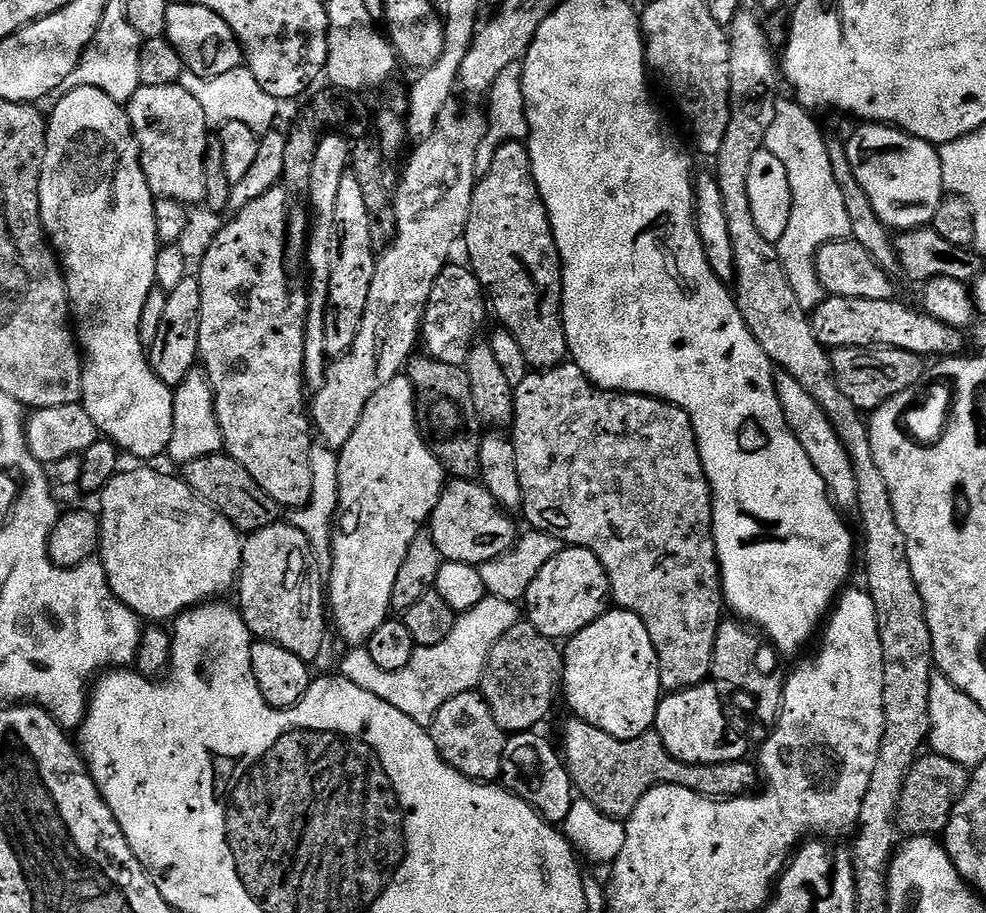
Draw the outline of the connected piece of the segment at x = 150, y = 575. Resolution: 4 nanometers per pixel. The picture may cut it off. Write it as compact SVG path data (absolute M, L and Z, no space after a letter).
M136 466L133 472L121 470L99 493L100 508L98 507L98 515L100 518L100 551L98 559L104 565L104 573L108 579L110 590L114 593L127 608L132 611L136 617L144 622L168 622L175 621L177 616L188 611L190 608L199 608L201 604L211 601L219 592L233 591L234 585L237 583L240 574L240 563L242 562L242 550L244 549L244 540L242 533L231 524L220 512L216 511L211 504L207 504L205 500L199 500L193 494L191 488L179 475L167 476L164 472L155 472L152 466Z

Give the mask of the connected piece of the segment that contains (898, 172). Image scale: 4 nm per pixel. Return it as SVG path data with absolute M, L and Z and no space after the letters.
M868 122L860 132L864 147L862 183L874 206L874 214L890 230L907 230L931 225L946 193L942 182L942 162L937 145L911 136L891 124Z

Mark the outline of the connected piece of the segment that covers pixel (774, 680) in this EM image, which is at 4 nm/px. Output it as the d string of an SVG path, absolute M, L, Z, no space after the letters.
M726 618L720 623L716 635L714 658L711 659L711 679L738 688L757 699L756 718L765 728L773 727L779 720L784 699L785 679L783 675L766 674L758 670L756 664L760 656L761 637L741 621Z

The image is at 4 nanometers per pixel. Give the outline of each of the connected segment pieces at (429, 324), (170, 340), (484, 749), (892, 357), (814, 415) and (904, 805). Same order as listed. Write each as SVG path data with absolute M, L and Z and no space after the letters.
M450 262L442 274L438 274L424 308L422 325L423 351L433 360L450 366L462 366L468 361L468 352L478 340L476 335L483 330L484 319L490 316L490 304L480 279L472 273L471 267L456 263Z
M187 274L182 278L182 282L168 293L166 310L162 313L162 323L158 325L158 338L154 338L154 342L146 348L148 365L167 388L176 389L197 367L200 354L198 330L200 329L201 306L202 290L200 281L195 275Z
M479 691L463 692L450 698L450 702L434 714L430 731L438 754L451 768L471 780L496 782L501 779L506 734L498 722L494 722L494 714L490 714L490 706Z
M837 348L831 353L831 357L838 386L846 394L846 398L850 398L850 402L854 402L854 406L861 410L881 408L890 398L902 394L902 390L916 388L919 380L926 376L925 361L921 357L897 348Z
M783 370L776 372L776 397L780 399L790 430L796 435L798 442L802 442L802 450L806 450L806 458L814 462L814 470L818 470L822 482L826 482L828 495L841 509L851 509L856 503L854 466L846 446L836 433L836 427L832 425L822 406L805 390L802 382L794 378L794 374Z
M935 754L921 755L910 770L907 779L904 780L896 827L908 838L913 836L935 837L943 833L945 826L950 822L954 806L968 788L969 779L969 769L964 768L958 762Z

